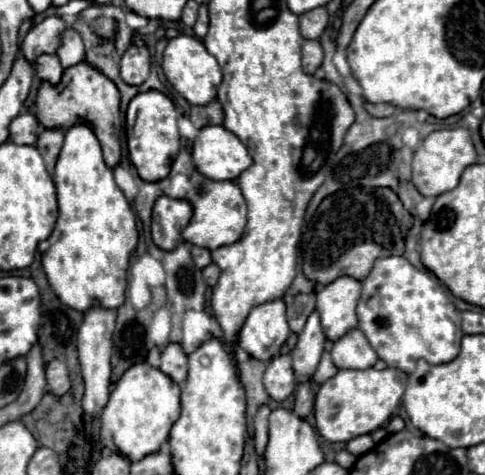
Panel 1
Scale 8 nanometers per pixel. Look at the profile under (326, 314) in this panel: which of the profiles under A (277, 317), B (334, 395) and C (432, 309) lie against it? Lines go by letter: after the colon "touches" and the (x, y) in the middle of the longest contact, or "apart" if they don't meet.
A: apart
B: apart
C: touches (357, 304)

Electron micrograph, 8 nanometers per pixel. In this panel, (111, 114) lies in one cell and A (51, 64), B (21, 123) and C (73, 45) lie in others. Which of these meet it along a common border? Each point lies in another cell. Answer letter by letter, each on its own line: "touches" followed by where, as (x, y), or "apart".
A: touches (58, 83)
B: touches (36, 118)
C: touches (74, 65)

